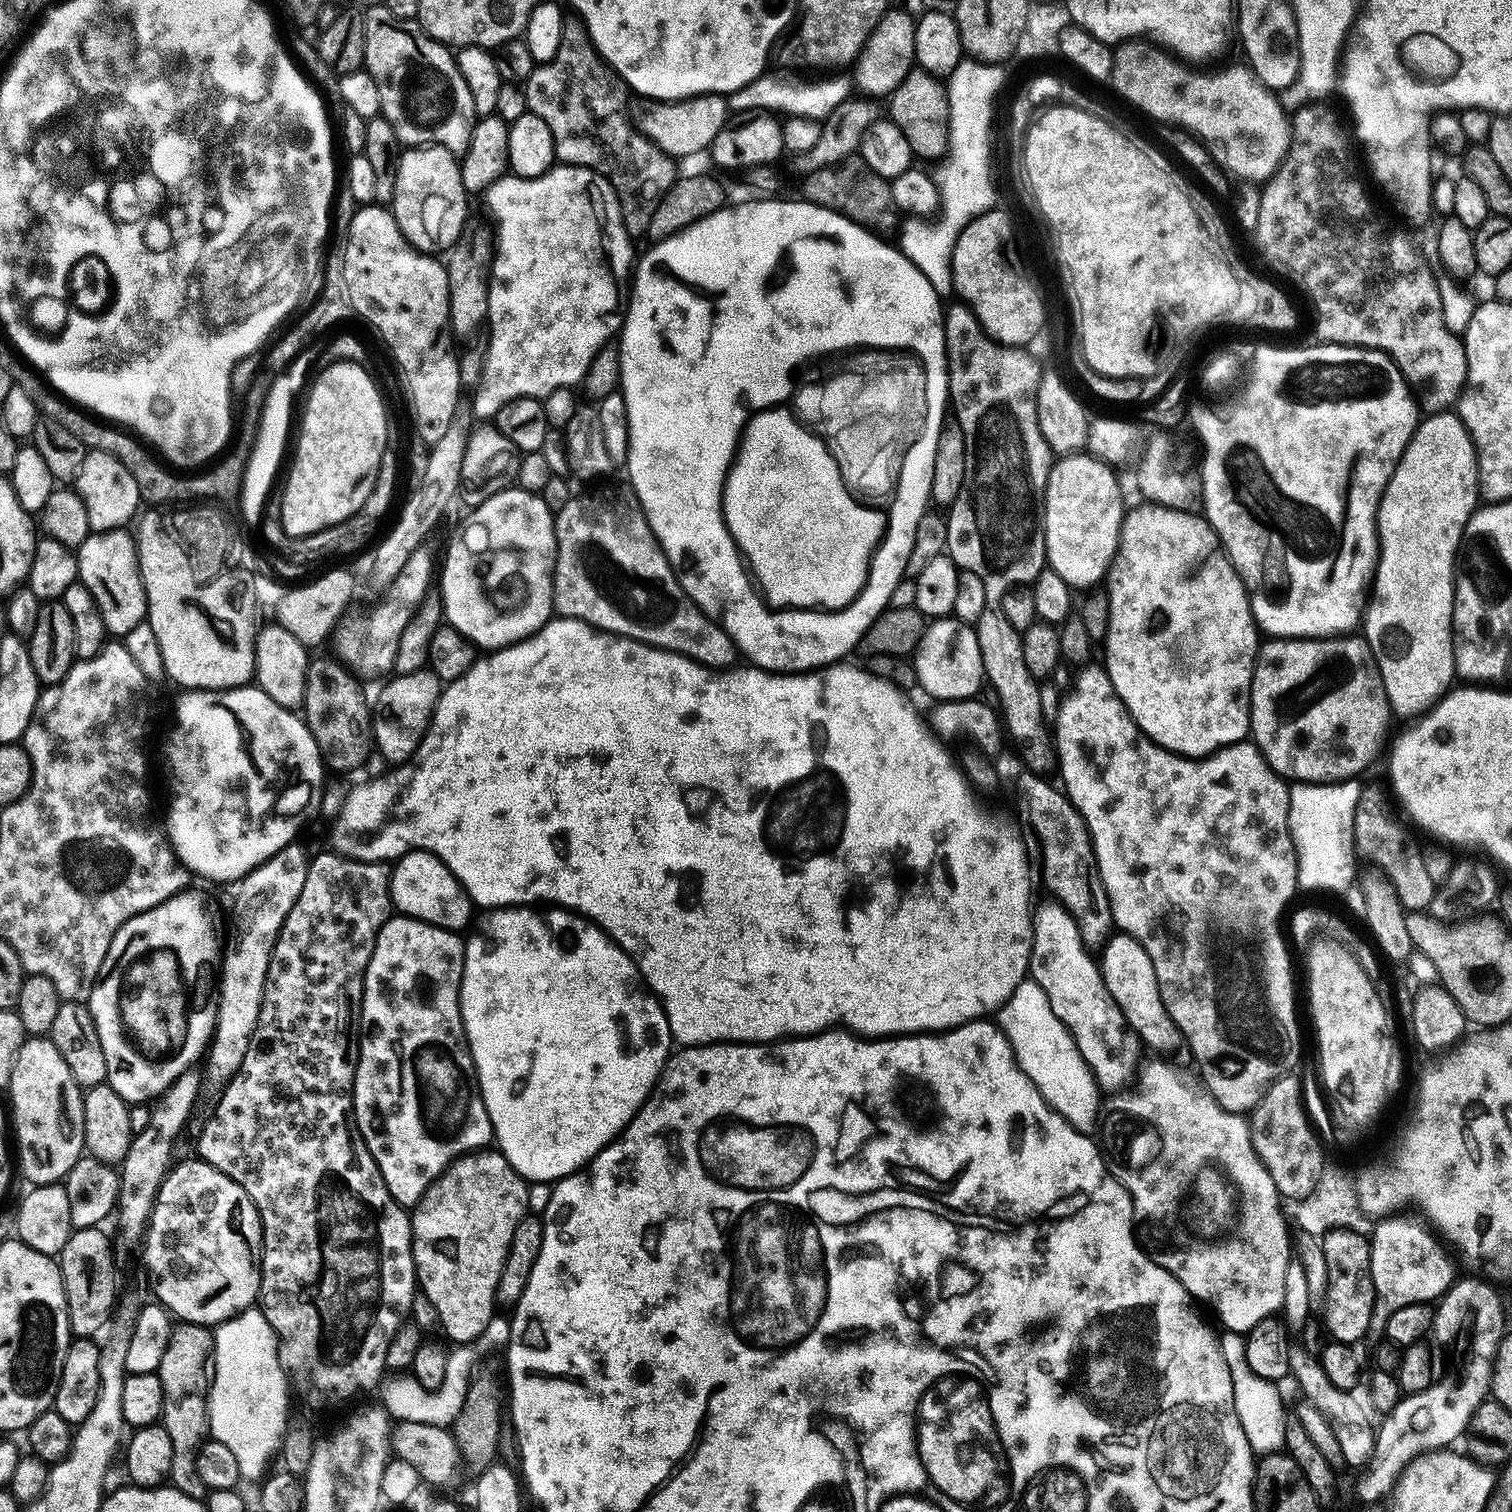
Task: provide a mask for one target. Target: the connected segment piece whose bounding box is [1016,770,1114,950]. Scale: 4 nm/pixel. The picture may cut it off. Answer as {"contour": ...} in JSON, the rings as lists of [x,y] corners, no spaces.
{"contour":[[[1024,770],[1021,773],[1016,780],[1016,788],[1024,803],[1024,816],[1033,834],[1040,839],[1040,868],[1044,871],[1044,884],[1052,891],[1051,899],[1063,904],[1074,918],[1082,942],[1089,949],[1099,949],[1113,935],[1114,925],[1108,895],[1102,886],[1092,849],[1092,835],[1076,807],[1055,783],[1047,784],[1044,781],[1047,779],[1035,772]]]}

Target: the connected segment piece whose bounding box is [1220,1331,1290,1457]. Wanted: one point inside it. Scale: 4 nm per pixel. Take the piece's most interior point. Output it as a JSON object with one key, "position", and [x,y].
{"position":[1260,1408]}

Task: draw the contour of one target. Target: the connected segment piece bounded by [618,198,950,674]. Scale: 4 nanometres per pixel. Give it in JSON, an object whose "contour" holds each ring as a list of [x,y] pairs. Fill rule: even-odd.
{"contour":[[[756,198],[760,200],[748,200],[745,204],[736,204],[719,208],[714,214],[710,214],[706,218],[702,218],[698,222],[694,222],[686,230],[682,230],[678,234],[674,234],[670,238],[653,243],[652,249],[645,254],[644,257],[639,257],[638,263],[634,268],[634,279],[630,284],[630,303],[627,305],[624,312],[624,323],[618,333],[618,347],[620,349],[620,388],[624,393],[624,401],[628,407],[628,425],[630,426],[630,450],[628,451],[628,462],[626,471],[628,471],[627,483],[630,485],[632,493],[638,498],[638,502],[642,506],[642,510],[646,514],[646,522],[650,522],[650,530],[654,530],[654,538],[658,538],[658,542],[662,546],[662,550],[666,554],[666,558],[670,562],[670,566],[674,570],[674,574],[678,578],[678,582],[682,586],[682,590],[688,593],[688,596],[701,608],[709,618],[715,620],[720,625],[721,630],[736,643],[737,653],[741,657],[744,656],[749,665],[757,668],[763,668],[766,672],[775,672],[777,674],[795,674],[798,672],[811,672],[817,668],[827,668],[829,664],[835,664],[843,661],[847,652],[856,652],[859,642],[866,634],[866,630],[870,630],[870,626],[877,620],[877,618],[890,607],[893,596],[901,591],[900,579],[905,579],[906,562],[909,561],[910,552],[914,547],[914,536],[917,533],[918,522],[922,521],[922,516],[926,515],[930,510],[930,505],[933,503],[932,498],[932,483],[934,482],[934,453],[938,451],[938,434],[944,428],[946,417],[944,417],[944,408],[949,407],[950,401],[948,398],[948,351],[946,350],[946,338],[944,337],[944,313],[945,309],[940,308],[942,304],[942,297],[940,297],[934,290],[934,286],[930,286],[930,282],[926,282],[926,278],[914,266],[914,262],[910,262],[900,251],[899,247],[887,244],[875,231],[869,230],[861,224],[856,224],[852,220],[848,220],[841,213],[835,212],[832,209],[823,208],[820,205],[811,204],[808,200],[803,198],[796,198],[796,200],[772,200],[776,198]],[[827,332],[841,332],[844,336],[860,336],[860,340],[865,349],[868,350],[903,350],[905,353],[911,354],[915,359],[919,360],[920,365],[924,368],[924,381],[926,382],[926,406],[924,407],[924,423],[920,425],[920,432],[916,435],[916,440],[910,446],[910,450],[906,450],[906,458],[902,458],[902,470],[898,474],[898,482],[896,483],[896,490],[890,497],[890,503],[886,508],[886,523],[884,526],[884,536],[880,540],[875,552],[872,553],[872,561],[868,563],[868,577],[862,586],[859,594],[846,605],[845,608],[839,610],[773,610],[762,599],[761,593],[754,587],[753,577],[750,575],[749,569],[746,567],[745,561],[742,559],[740,550],[737,548],[735,542],[732,540],[732,535],[728,532],[728,527],[724,521],[724,483],[728,477],[728,469],[732,466],[732,461],[736,458],[736,450],[740,446],[740,437],[744,435],[744,425],[747,424],[749,416],[754,412],[762,412],[765,408],[774,408],[783,405],[786,400],[786,392],[784,396],[784,388],[791,389],[792,371],[795,370],[799,364],[804,364],[812,356],[812,336],[824,336]]]}

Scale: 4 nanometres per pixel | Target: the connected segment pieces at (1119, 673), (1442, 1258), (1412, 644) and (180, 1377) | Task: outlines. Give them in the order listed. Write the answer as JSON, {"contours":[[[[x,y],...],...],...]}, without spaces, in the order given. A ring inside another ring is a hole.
{"contours":[[[[1140,502],[1137,508],[1129,507],[1120,524],[1120,541],[1116,547],[1116,557],[1108,567],[1106,591],[1110,598],[1110,626],[1104,635],[1104,660],[1102,667],[1108,671],[1110,682],[1122,698],[1126,710],[1144,735],[1168,752],[1177,752],[1180,756],[1203,758],[1217,752],[1228,744],[1241,743],[1249,735],[1252,718],[1252,671],[1256,665],[1256,654],[1262,643],[1258,635],[1256,620],[1252,617],[1252,607],[1248,601],[1248,592],[1234,566],[1228,561],[1227,554],[1220,546],[1216,531],[1203,515],[1182,510],[1170,510],[1161,504]]],[[[1394,1214],[1381,1219],[1377,1223],[1380,1225],[1377,1228],[1375,1225],[1370,1232],[1370,1274],[1374,1282],[1374,1310],[1367,1339],[1372,1342],[1385,1339],[1390,1318],[1394,1318],[1394,1313],[1401,1306],[1414,1306],[1414,1302],[1427,1304],[1439,1301],[1441,1295],[1454,1283],[1452,1264],[1444,1253],[1445,1245],[1423,1223],[1415,1224],[1405,1218],[1405,1215]]],[[[1452,410],[1425,415],[1416,425],[1380,499],[1376,515],[1380,555],[1362,621],[1362,635],[1382,674],[1382,686],[1386,686],[1386,698],[1392,707],[1393,717],[1423,716],[1448,693],[1457,679],[1452,645],[1454,569],[1460,539],[1466,530],[1466,522],[1478,507],[1479,496],[1476,447],[1459,415]]],[[[177,1323],[170,1334],[170,1346],[166,1346],[166,1354],[162,1354],[160,1371],[164,1395],[164,1414],[162,1423],[166,1434],[170,1434],[170,1450],[174,1450],[174,1458],[170,1458],[170,1474],[168,1480],[171,1487],[177,1488],[195,1500],[204,1500],[209,1493],[206,1482],[202,1482],[202,1474],[198,1474],[196,1459],[204,1441],[209,1439],[208,1431],[208,1390],[210,1387],[210,1361],[214,1356],[214,1332],[211,1327],[203,1324]]]]}

